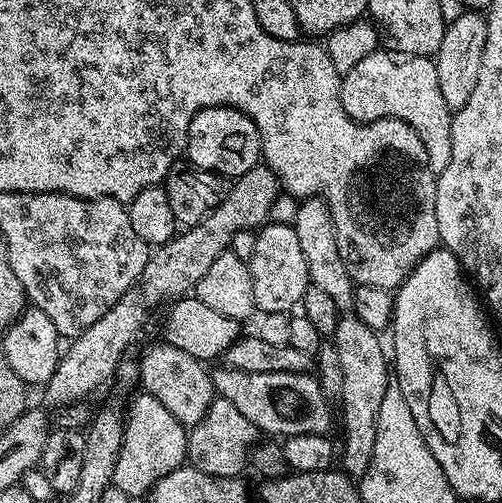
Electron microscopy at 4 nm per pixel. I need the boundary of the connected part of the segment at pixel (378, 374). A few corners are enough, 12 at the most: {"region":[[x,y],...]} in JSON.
{"region":[[358,316],[332,337],[344,370],[340,468],[368,470],[388,352]]}

